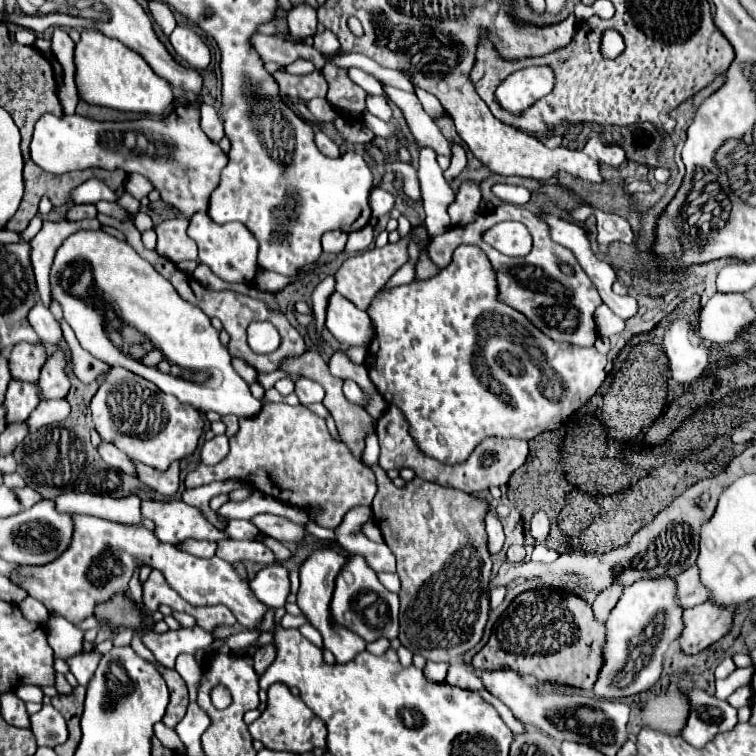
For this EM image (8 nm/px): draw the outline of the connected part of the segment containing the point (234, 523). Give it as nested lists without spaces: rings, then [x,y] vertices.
[[[227,520],[225,532],[233,540],[253,540],[259,536],[259,530],[249,520]]]

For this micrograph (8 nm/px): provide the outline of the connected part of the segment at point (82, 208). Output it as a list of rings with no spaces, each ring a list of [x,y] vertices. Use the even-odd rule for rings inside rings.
[[[73,204],[73,206],[69,206],[69,210],[65,212],[65,220],[67,220],[67,222],[95,218],[95,216],[97,216],[97,208],[95,208],[93,204]]]

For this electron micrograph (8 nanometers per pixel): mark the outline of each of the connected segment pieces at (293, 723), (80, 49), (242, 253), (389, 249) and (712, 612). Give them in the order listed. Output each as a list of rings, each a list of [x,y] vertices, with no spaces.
[[[273,684],[269,688],[267,710],[261,714],[259,720],[255,720],[249,726],[249,732],[255,740],[261,740],[269,750],[283,750],[295,754],[303,754],[313,748],[325,748],[325,738],[327,738],[325,722],[319,716],[315,716],[305,706],[305,702],[299,696],[293,696],[289,688],[285,688],[283,684]]]
[[[83,30],[75,46],[75,82],[79,96],[95,106],[121,112],[139,112],[151,116],[167,116],[173,102],[171,84],[157,76],[151,66],[131,48],[97,30]]]
[[[197,212],[189,220],[189,236],[197,242],[199,246],[199,260],[205,262],[213,274],[217,274],[225,282],[243,282],[243,284],[253,284],[255,274],[257,274],[257,240],[255,236],[241,226],[239,222],[229,222],[225,226],[217,226],[211,218],[207,218],[205,212]]]
[[[409,236],[405,240],[399,240],[397,244],[387,244],[383,248],[371,248],[371,250],[365,250],[361,254],[347,258],[335,274],[335,292],[351,300],[357,308],[365,310],[369,302],[373,300],[373,296],[387,284],[387,280],[407,262],[407,240]]]
[[[707,600],[685,610],[685,630],[681,634],[681,650],[697,654],[721,640],[733,628],[733,608],[725,608]]]

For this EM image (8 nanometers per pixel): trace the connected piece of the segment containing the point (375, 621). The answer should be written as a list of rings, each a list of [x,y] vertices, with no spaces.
[[[351,556],[347,564],[341,568],[335,580],[335,594],[331,602],[331,614],[335,622],[353,630],[367,642],[373,642],[381,636],[393,640],[399,632],[399,596],[389,592],[377,578],[375,570],[367,564],[363,556]]]

